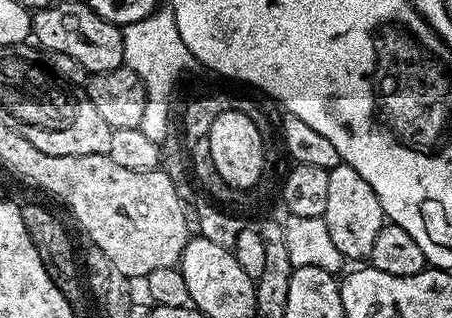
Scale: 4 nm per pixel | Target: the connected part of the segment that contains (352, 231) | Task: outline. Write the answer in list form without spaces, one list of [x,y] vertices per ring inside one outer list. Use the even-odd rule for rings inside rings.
[[[343,164],[332,168],[329,173],[328,206],[324,215],[328,224],[328,236],[332,236],[332,244],[340,248],[343,259],[369,259],[372,244],[384,224],[380,200],[376,192],[372,192],[372,184],[368,184],[368,180],[364,180],[364,176],[360,176],[354,166]]]

